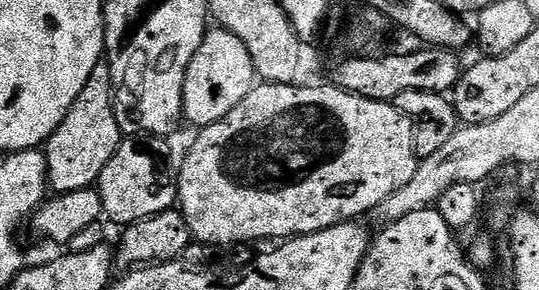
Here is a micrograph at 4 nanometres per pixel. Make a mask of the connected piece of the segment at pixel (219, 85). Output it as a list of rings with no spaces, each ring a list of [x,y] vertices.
[[[221,28],[207,29],[200,48],[196,48],[196,56],[188,66],[184,80],[182,113],[185,121],[191,122],[194,128],[216,124],[216,120],[228,116],[228,112],[232,112],[255,85],[252,56],[248,48],[244,48],[244,40]]]

